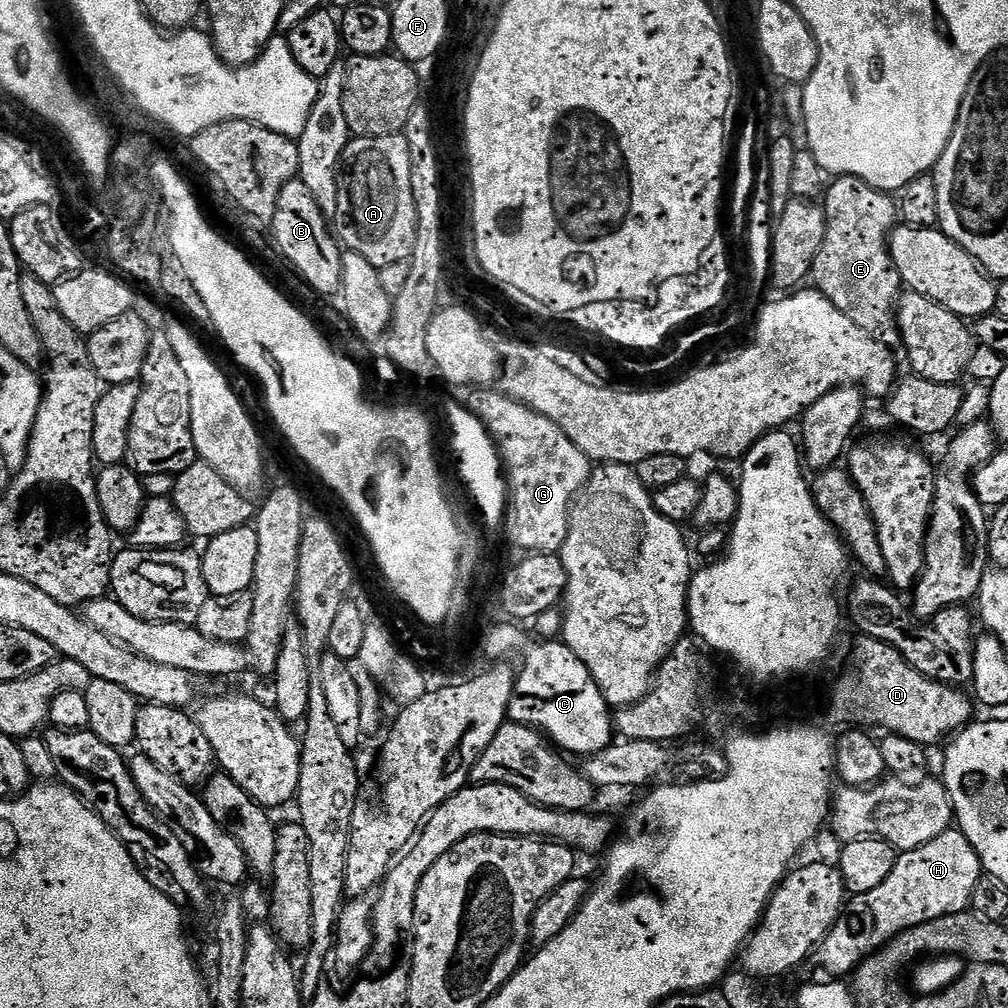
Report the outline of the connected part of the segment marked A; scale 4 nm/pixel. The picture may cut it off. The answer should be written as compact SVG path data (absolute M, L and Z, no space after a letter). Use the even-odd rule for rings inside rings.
M403 135L387 136L386 138L352 138L341 156L339 164L339 176L337 178L338 206L334 224L340 227L338 240L347 251L357 252L366 258L375 268L385 268L394 262L402 262L412 255L414 250L414 238L416 237L416 207L414 206L414 194L410 190L410 150Z

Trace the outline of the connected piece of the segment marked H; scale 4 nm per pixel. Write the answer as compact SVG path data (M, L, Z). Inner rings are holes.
M959 830L943 832L914 850L900 852L890 878L882 886L851 897L850 910L841 915L820 943L821 966L836 976L847 977L867 956L874 955L898 934L934 918L969 911L974 886L978 886L981 875L978 854Z

